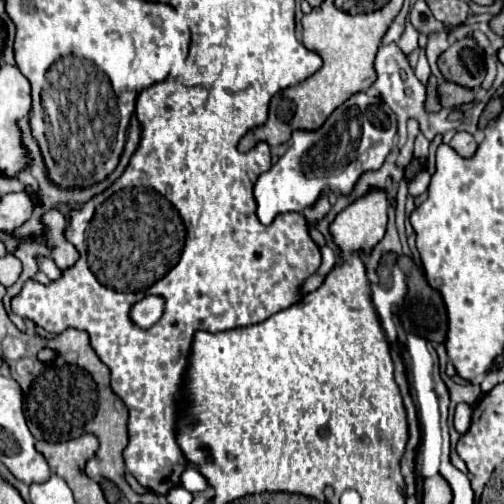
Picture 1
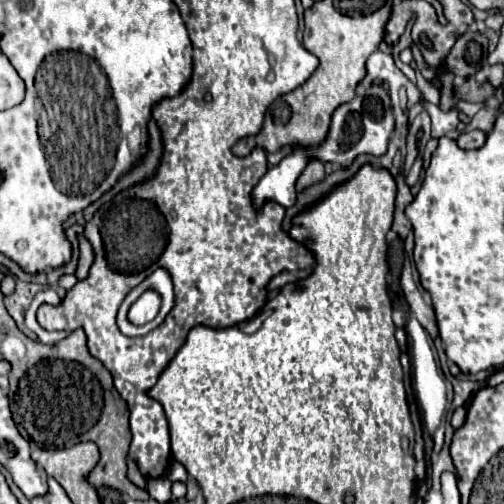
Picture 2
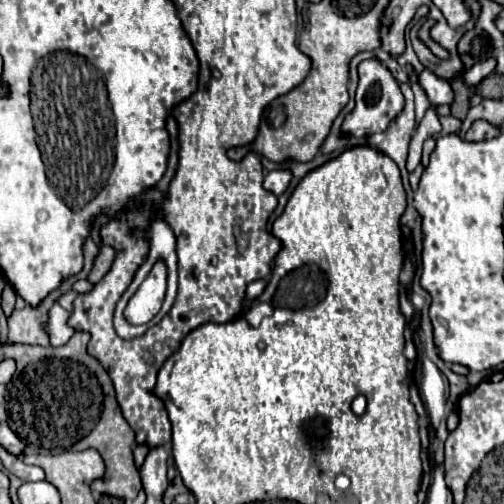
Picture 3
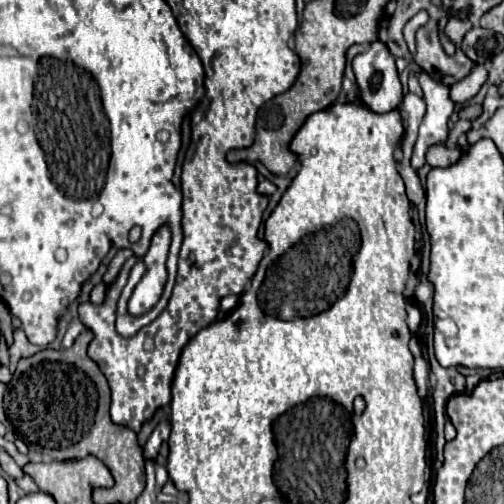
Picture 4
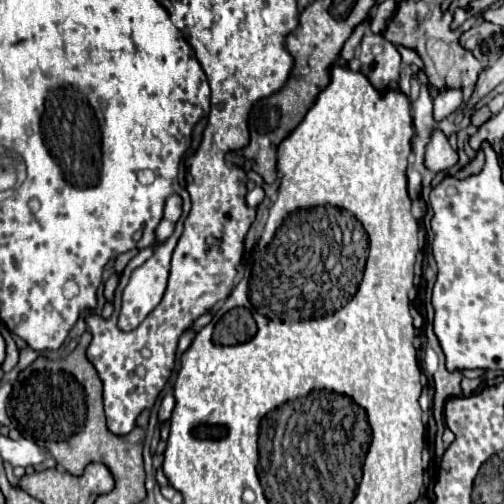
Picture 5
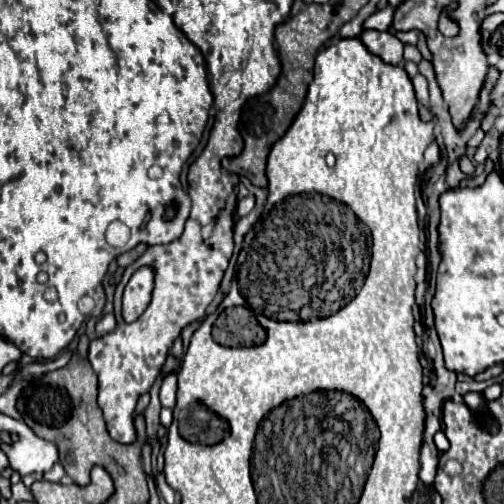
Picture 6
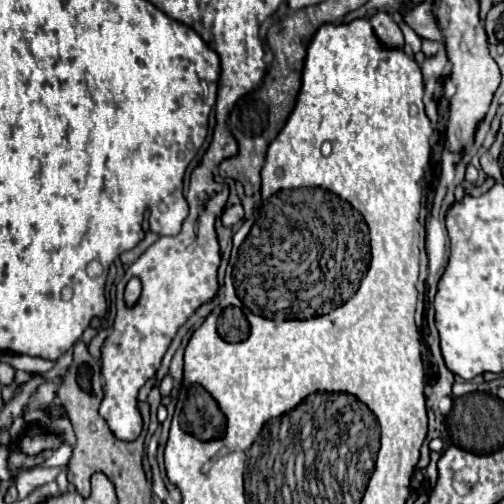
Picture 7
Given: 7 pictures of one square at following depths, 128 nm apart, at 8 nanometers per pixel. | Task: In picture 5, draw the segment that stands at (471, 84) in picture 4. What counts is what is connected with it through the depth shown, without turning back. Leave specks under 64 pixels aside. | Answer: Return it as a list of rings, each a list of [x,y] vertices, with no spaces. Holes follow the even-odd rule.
[[[462,88],[442,90],[438,94],[438,98],[434,100],[434,118],[436,118],[436,121],[447,118],[460,107],[462,102],[464,102],[464,90]]]

